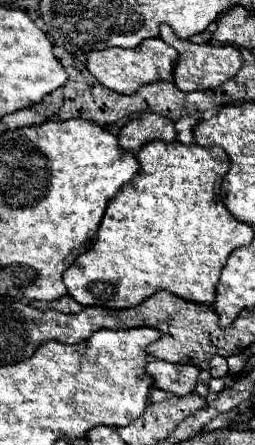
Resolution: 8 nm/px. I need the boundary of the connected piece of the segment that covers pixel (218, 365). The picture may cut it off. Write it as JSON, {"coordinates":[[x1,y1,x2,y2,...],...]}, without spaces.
{"coordinates":[[223,356,211,358,211,362,209,362,209,372,211,372,213,378,225,378,225,376,229,374,229,370,227,370,227,360,225,360]]}

